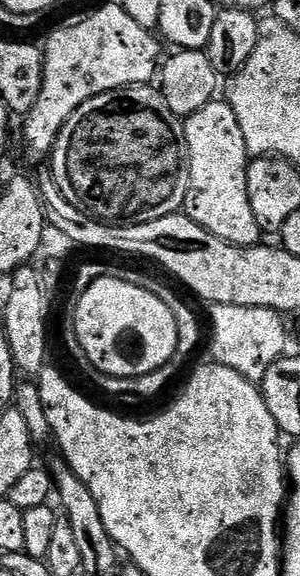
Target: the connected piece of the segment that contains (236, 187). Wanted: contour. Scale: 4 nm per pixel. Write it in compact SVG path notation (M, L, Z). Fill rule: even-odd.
M214 101L203 105L184 120L187 156L187 190L183 204L184 214L203 229L207 229L224 243L236 247L256 247L262 242L261 226L251 213L251 201L247 193L247 169L251 156L247 141L243 141L243 129L239 129L239 117L228 101Z

